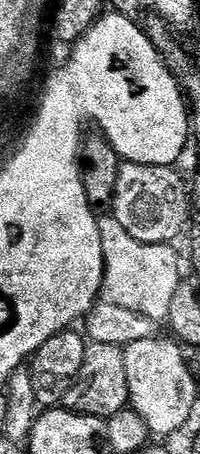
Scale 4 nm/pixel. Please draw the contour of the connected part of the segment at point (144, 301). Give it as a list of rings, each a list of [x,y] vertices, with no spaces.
[[[115,217],[107,218],[99,220],[104,254],[103,302],[123,305],[133,313],[142,313],[142,317],[157,321],[167,320],[170,300],[173,299],[174,289],[178,289],[182,278],[180,259],[175,251],[177,248],[166,243],[150,245],[134,241],[134,237],[130,237],[130,233],[126,233],[126,229],[118,225]]]

